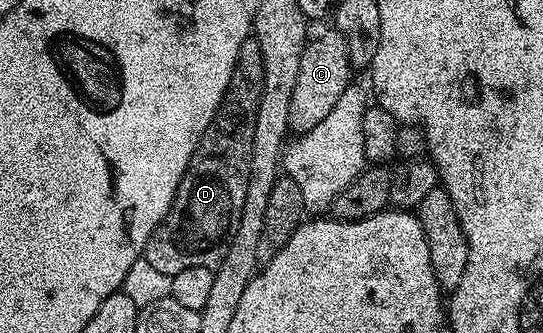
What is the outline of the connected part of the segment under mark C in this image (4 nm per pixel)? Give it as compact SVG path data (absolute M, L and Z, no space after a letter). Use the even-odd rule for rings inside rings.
M330 30L316 36L306 43L303 58L299 58L299 75L295 78L295 90L291 94L289 127L297 134L311 131L327 113L335 110L335 102L339 102L351 87L349 75L355 72L347 54L347 42L340 32Z

